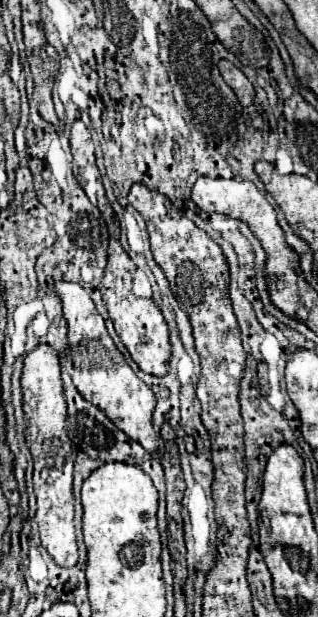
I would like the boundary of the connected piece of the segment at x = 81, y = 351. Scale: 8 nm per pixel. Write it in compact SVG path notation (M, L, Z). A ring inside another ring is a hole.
M59 282L57 294L63 302L63 316L69 324L69 346L65 350L67 360L71 360L71 378L75 388L81 392L83 398L93 402L97 408L101 408L111 422L123 430L131 440L139 442L147 452L157 452L157 436L153 430L153 410L155 410L155 394L153 390L137 378L137 374L131 370L123 354L113 344L105 320L97 312L89 292L73 282Z

